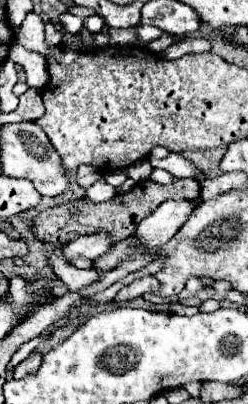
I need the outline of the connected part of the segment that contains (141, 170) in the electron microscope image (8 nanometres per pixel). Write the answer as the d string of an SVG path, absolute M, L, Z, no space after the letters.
M148 159L130 165L130 167L126 169L126 175L128 175L130 179L134 179L134 181L144 181L144 179L148 179L148 177L150 177L150 163L148 163Z

